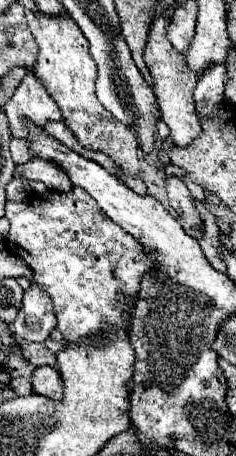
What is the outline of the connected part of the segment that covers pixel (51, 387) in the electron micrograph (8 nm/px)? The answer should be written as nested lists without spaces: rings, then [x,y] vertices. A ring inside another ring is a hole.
[[[39,366],[33,370],[33,390],[53,400],[61,400],[63,396],[63,378],[51,366]]]

